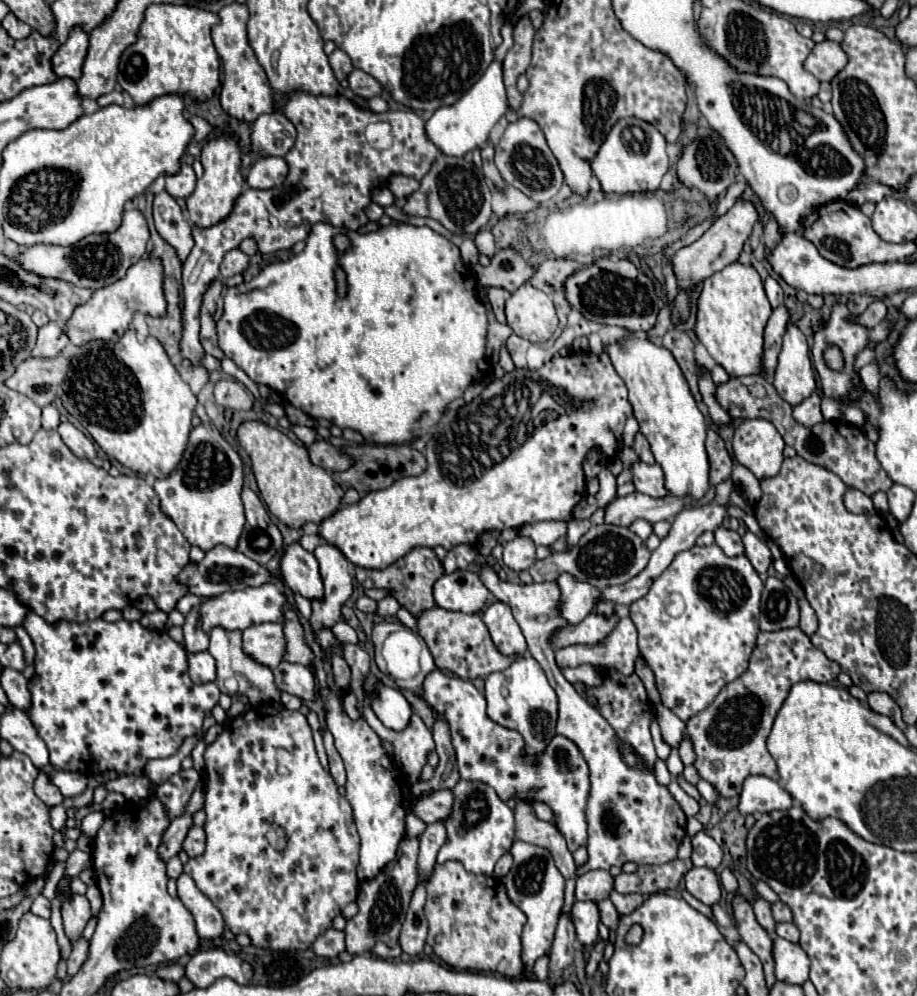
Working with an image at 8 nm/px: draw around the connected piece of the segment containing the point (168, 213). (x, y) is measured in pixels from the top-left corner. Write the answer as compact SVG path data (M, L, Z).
M160 192L154 198L154 222L158 234L176 250L180 262L184 264L190 248L194 246L194 240L190 236L192 226L168 192Z

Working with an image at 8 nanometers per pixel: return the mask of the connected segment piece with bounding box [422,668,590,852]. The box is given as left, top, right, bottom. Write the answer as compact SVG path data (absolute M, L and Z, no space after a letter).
M436 668L424 678L422 692L424 702L438 716L442 716L442 720L446 720L450 728L460 778L478 780L492 786L504 802L514 794L518 794L520 798L528 798L528 792L532 788L538 788L538 792L530 792L530 798L546 802L554 810L556 828L566 838L570 852L574 852L580 846L586 846L588 834L586 834L584 808L590 790L588 764L572 740L564 736L554 736L546 752L536 758L536 764L532 764L534 758L520 754L524 746L522 736L514 730L508 730L492 722L486 716L486 700L470 680L462 680L458 676L446 676L442 670Z

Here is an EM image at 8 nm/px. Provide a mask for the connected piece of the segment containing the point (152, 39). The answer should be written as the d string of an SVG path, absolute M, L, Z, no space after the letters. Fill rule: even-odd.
M150 4L144 12L144 20L136 34L136 42L130 44L120 58L118 84L122 86L122 90L128 92L138 106L144 106L164 94L182 94L182 96L194 94L198 100L210 98L216 86L220 84L220 58L216 54L212 34L210 34L212 26L218 24L218 20L220 20L218 14L194 6Z

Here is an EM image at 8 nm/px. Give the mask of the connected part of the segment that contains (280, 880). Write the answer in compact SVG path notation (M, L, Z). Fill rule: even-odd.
M270 704L270 706L262 706L262 708L252 708L236 718L232 718L224 730L218 734L216 742L210 744L206 748L204 754L206 760L206 852L204 856L198 858L190 858L188 864L184 866L184 872L190 874L196 882L196 886L214 902L214 906L220 908L226 928L232 930L234 934L248 934L252 938L254 946L260 948L268 948L268 950L308 950L312 946L312 942L316 940L318 934L322 934L326 928L330 928L332 918L336 918L340 914L340 910L356 900L358 894L358 878L356 878L356 866L358 866L358 850L360 850L360 838L354 826L354 816L352 816L352 808L348 804L348 800L338 792L336 782L332 780L332 776L328 772L324 772L316 748L314 748L314 740L312 740L312 732L308 726L308 720L302 712L290 712L286 710L282 704ZM270 826L280 826L286 832L286 846L284 850L276 850L270 846L270 842L266 840L266 832L270 830Z

